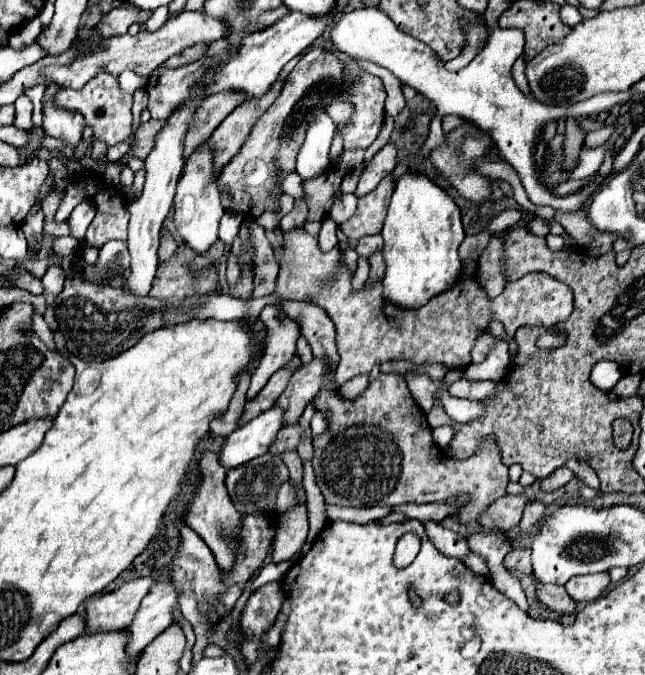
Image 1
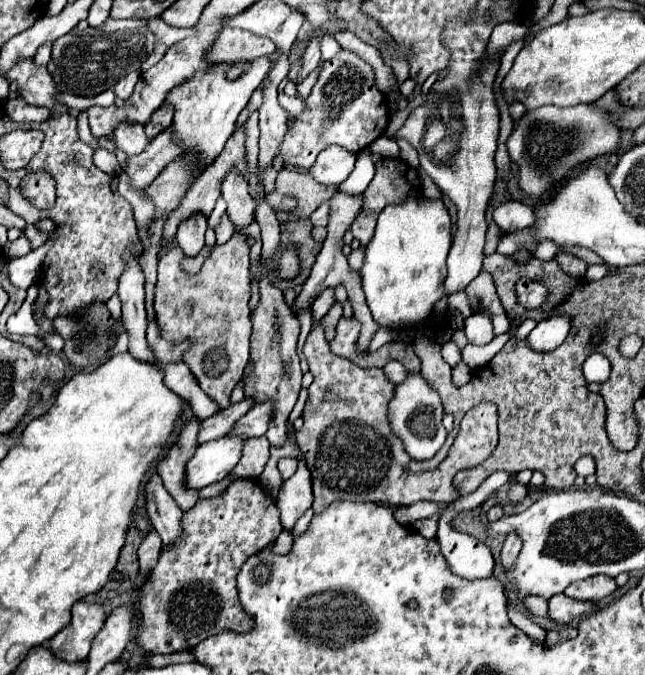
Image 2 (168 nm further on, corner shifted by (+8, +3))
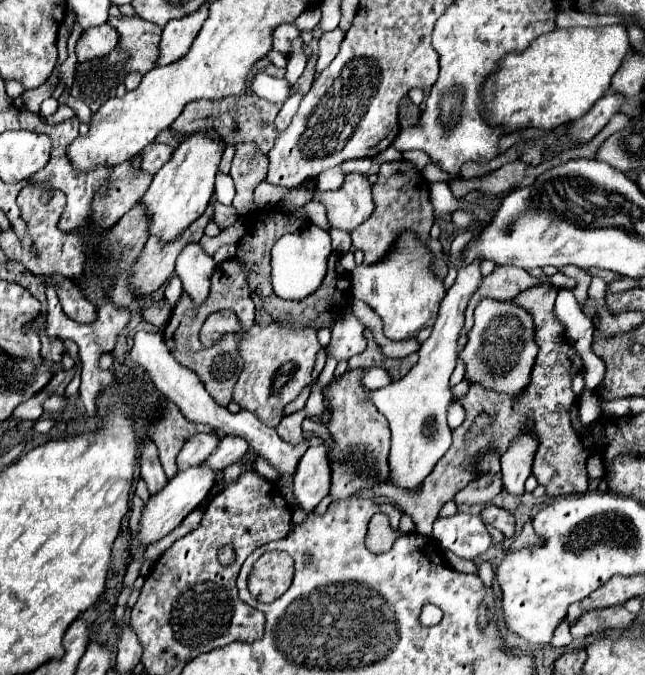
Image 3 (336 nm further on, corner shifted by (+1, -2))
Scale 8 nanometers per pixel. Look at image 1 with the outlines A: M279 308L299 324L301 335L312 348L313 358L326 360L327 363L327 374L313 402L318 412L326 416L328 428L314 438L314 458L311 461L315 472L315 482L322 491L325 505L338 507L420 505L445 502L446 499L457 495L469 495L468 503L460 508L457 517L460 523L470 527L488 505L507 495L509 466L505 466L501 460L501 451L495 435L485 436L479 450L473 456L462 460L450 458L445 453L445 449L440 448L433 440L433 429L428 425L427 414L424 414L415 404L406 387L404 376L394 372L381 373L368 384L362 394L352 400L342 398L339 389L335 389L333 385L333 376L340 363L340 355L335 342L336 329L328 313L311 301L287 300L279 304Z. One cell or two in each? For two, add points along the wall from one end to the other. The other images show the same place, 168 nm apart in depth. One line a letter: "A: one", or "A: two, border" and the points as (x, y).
A: one

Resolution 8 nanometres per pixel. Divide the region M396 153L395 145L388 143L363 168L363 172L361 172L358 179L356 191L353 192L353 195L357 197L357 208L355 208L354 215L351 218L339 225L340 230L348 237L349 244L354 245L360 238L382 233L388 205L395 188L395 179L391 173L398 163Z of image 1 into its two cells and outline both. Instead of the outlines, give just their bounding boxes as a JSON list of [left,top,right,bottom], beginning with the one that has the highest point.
[[353,143,397,198],[339,174,395,245]]

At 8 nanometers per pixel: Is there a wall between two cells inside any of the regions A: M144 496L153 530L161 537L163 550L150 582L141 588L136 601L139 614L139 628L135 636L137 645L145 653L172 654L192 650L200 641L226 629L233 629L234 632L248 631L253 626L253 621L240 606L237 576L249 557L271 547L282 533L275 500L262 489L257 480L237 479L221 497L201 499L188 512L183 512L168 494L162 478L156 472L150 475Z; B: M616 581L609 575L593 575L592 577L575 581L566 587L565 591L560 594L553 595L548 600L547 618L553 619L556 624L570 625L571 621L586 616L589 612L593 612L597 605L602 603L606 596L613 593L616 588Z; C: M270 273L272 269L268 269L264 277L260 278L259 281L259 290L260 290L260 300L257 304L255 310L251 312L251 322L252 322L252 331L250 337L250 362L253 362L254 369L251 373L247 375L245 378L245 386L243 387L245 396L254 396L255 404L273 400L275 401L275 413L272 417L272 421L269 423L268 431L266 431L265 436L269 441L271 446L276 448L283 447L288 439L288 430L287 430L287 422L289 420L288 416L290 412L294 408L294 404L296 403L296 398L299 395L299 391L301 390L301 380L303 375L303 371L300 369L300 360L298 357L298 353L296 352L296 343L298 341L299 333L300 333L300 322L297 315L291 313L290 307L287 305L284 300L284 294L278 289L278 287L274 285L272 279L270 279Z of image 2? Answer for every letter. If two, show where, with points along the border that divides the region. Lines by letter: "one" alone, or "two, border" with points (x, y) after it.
A: two, border (184, 512), (181, 517), (182, 533), (180, 540), (174, 545), (163, 549)
B: two, border (562, 594), (566, 594), (571, 598), (596, 603)
C: one

